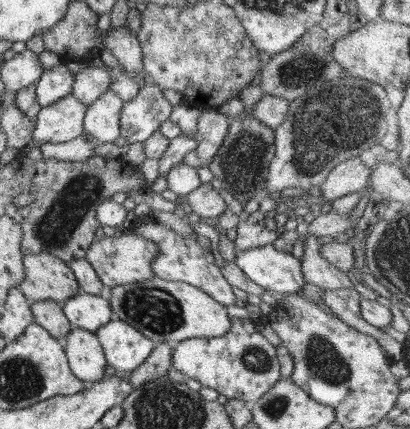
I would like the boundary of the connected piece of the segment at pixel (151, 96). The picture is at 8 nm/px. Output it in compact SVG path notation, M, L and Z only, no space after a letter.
M146 82L136 98L125 102L121 110L120 135L128 144L144 142L171 116L172 105L154 82Z

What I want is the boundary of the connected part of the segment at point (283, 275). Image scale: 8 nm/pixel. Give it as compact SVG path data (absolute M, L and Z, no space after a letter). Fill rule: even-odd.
M273 243L243 251L235 263L266 291L296 293L305 283L301 261Z

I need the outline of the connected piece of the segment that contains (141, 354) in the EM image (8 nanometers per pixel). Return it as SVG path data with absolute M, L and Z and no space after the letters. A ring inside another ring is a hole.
M113 318L95 332L102 345L107 364L117 372L132 372L152 352L153 340L144 336L127 322Z

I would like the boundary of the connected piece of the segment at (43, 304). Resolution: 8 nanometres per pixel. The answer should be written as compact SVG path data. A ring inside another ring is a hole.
M50 300L33 302L31 306L36 323L45 328L53 337L62 340L72 329L63 306Z

